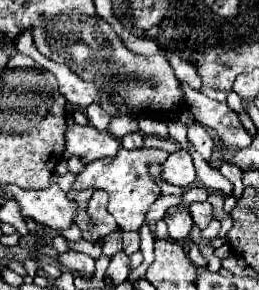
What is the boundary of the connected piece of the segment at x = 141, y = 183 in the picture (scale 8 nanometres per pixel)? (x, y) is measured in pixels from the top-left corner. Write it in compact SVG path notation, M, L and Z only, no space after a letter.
M119 149L115 157L105 157L97 159L95 163L85 165L85 169L77 175L73 189L83 191L83 189L103 189L109 196L108 212L115 217L119 228L122 231L139 231L139 227L145 221L145 215L151 207L151 203L161 195L159 187L151 181L149 177L149 163L162 165L169 153L161 149L137 149L137 151L127 151Z

